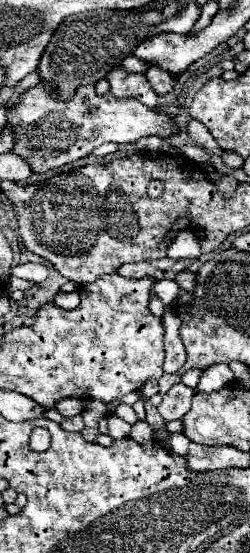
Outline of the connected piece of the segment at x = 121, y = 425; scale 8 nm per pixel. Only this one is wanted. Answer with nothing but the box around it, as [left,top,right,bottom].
[109,414,131,440]

